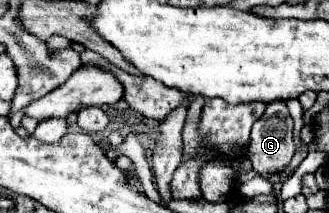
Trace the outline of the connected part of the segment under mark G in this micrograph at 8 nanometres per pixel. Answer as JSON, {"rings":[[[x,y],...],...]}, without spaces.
{"rings":[[[276,101],[270,103],[264,111],[264,115],[254,123],[252,133],[250,133],[250,143],[248,143],[248,159],[252,161],[254,171],[264,177],[266,181],[270,181],[272,185],[280,185],[284,183],[290,175],[286,173],[292,155],[294,155],[294,137],[292,137],[292,117],[288,113],[286,103]]]}

